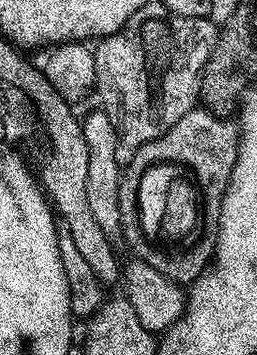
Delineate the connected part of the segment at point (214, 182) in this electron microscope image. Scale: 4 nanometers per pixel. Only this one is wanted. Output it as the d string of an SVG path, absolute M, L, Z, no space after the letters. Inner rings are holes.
M197 109L186 113L186 117L178 117L162 137L154 141L146 141L138 153L123 168L120 177L120 212L122 213L122 235L128 238L132 247L140 247L146 243L146 236L137 218L137 195L139 182L143 174L152 166L159 163L183 164L194 176L202 196L203 210L209 211L212 217L219 216L220 206L228 188L230 177L240 156L240 129L231 118L216 115L207 109Z

